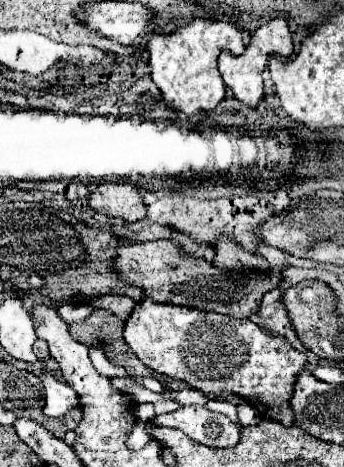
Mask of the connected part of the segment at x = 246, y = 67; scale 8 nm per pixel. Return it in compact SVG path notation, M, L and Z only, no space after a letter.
M273 19L267 25L263 25L263 27L253 31L251 43L249 43L249 47L245 49L243 55L233 57L227 51L223 51L219 55L219 73L223 77L225 87L231 89L233 95L241 103L245 103L249 107L257 107L261 97L263 97L263 77L261 77L261 73L267 69L269 57L279 55L279 57L287 59L291 53L293 53L293 43L291 43L291 31L287 27L287 21L285 19Z

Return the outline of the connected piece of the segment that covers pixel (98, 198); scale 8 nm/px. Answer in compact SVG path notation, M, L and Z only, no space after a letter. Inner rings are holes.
M101 183L93 193L89 193L89 207L127 223L141 221L147 213L137 187L129 183Z

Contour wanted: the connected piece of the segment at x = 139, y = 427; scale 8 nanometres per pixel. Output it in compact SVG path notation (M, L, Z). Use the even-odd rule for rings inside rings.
M137 421L135 427L133 427L133 431L131 431L131 437L127 439L127 447L129 447L131 451L139 451L139 449L143 449L149 441L151 441L151 437L145 433L145 423L143 423L143 421Z

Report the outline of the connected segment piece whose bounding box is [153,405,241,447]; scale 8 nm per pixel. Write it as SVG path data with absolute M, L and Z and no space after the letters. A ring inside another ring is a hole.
M189 405L179 411L159 415L153 423L181 429L189 439L207 447L235 447L241 437L241 431L231 419L201 405Z

